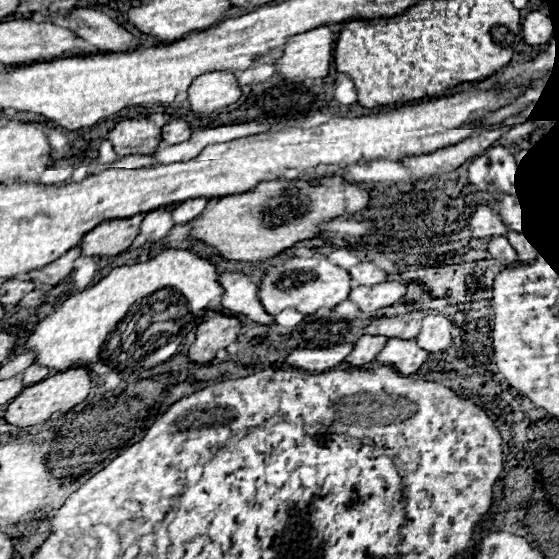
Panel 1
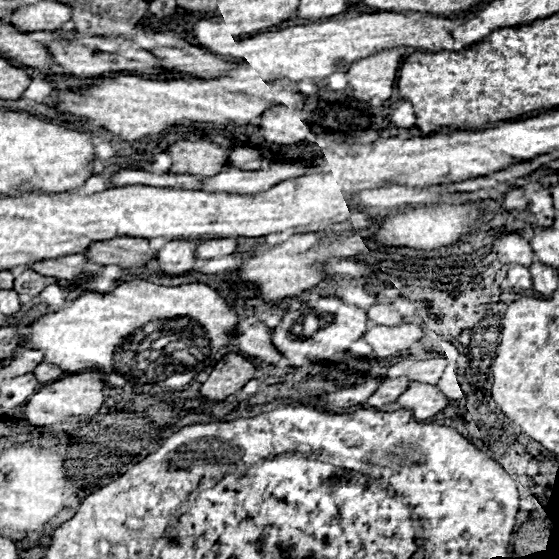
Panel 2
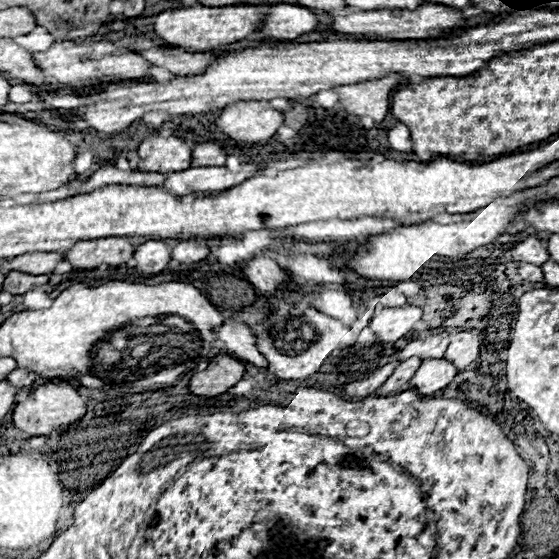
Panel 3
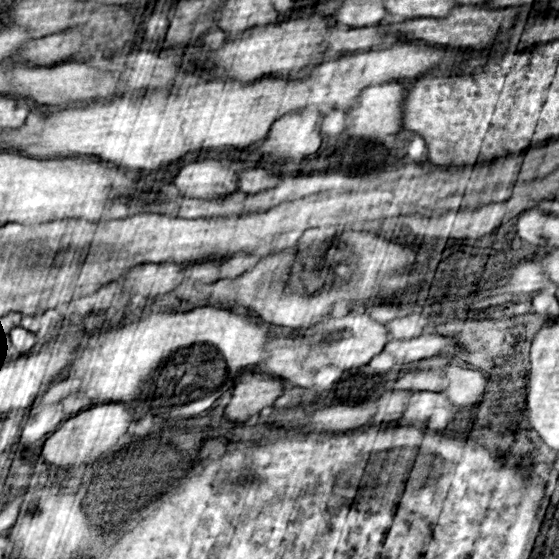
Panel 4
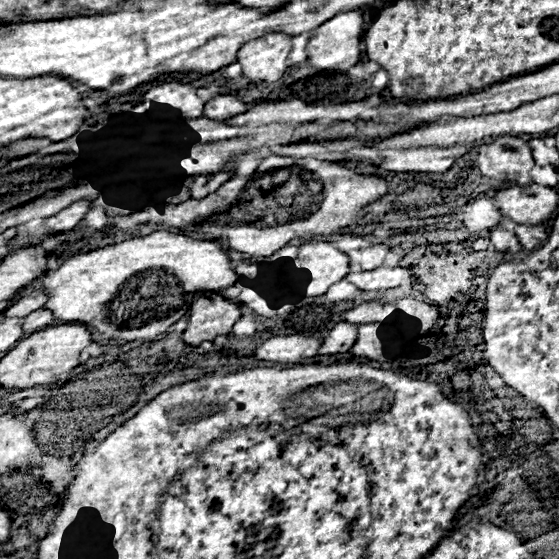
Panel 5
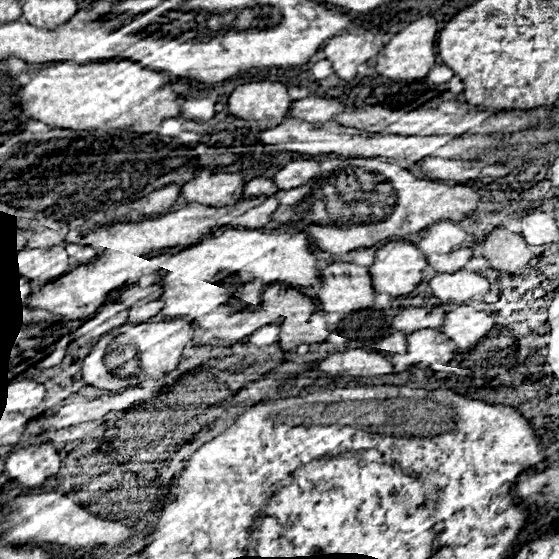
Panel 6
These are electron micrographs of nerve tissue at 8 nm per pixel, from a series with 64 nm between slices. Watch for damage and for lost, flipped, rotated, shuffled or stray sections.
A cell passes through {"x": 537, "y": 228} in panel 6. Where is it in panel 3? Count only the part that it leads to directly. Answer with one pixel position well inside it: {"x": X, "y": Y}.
{"x": 531, "y": 251}

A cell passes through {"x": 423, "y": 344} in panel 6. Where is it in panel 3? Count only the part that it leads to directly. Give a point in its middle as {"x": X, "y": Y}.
{"x": 431, "y": 376}

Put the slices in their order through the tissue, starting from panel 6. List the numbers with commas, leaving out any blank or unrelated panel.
6, 5, 4, 1, 2, 3

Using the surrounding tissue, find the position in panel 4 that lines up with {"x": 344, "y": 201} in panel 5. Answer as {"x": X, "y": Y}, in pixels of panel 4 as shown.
{"x": 384, "y": 271}

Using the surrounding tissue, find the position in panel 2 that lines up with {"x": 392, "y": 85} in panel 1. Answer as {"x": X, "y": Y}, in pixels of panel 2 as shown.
{"x": 453, "y": 113}

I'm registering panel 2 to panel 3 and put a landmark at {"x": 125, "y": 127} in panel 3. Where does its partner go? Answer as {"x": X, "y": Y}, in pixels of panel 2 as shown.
{"x": 148, "y": 129}

